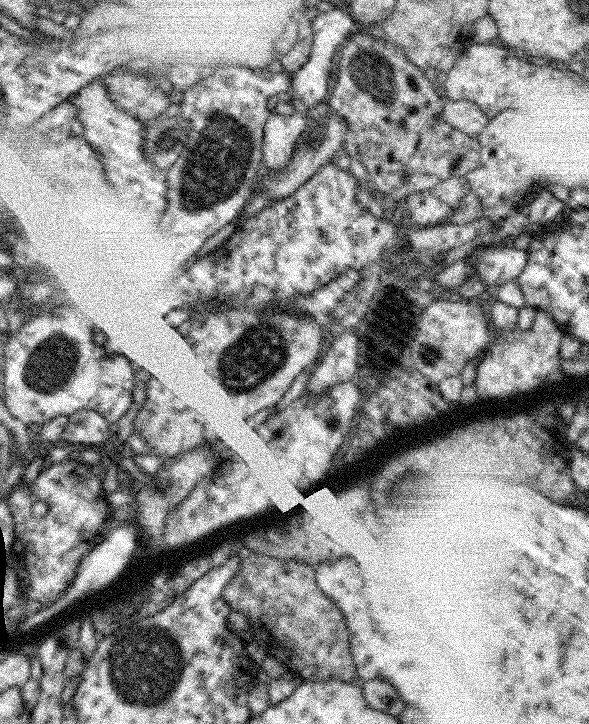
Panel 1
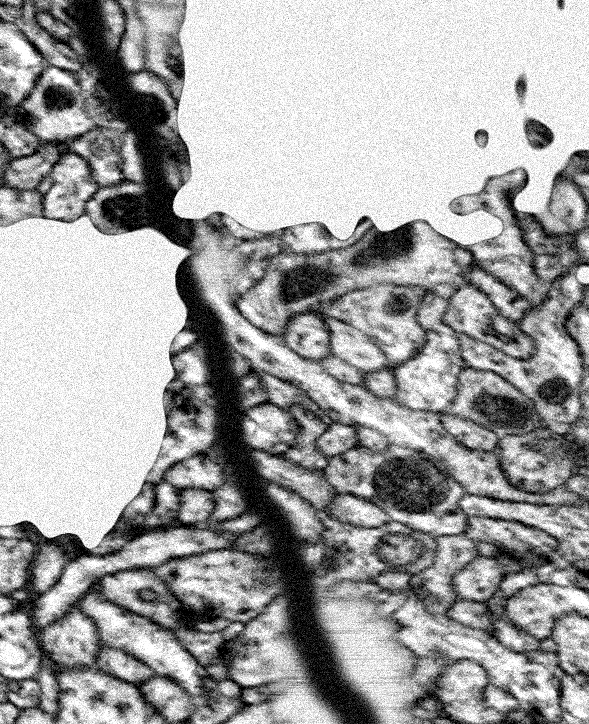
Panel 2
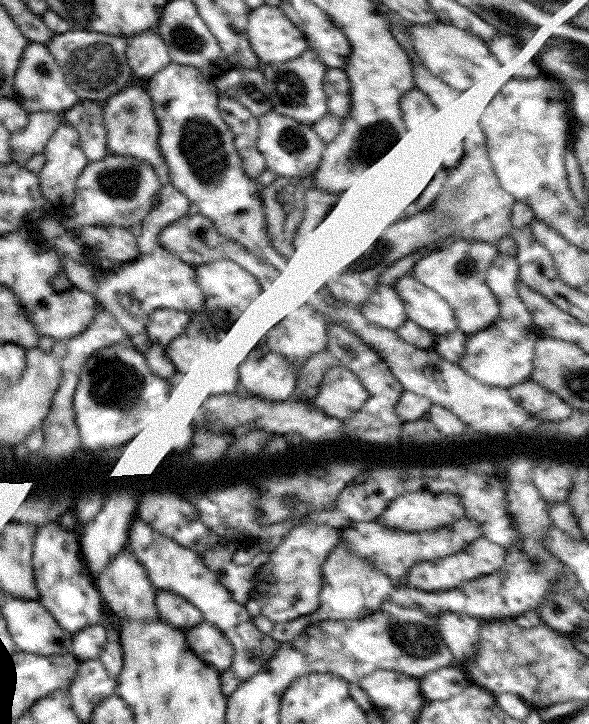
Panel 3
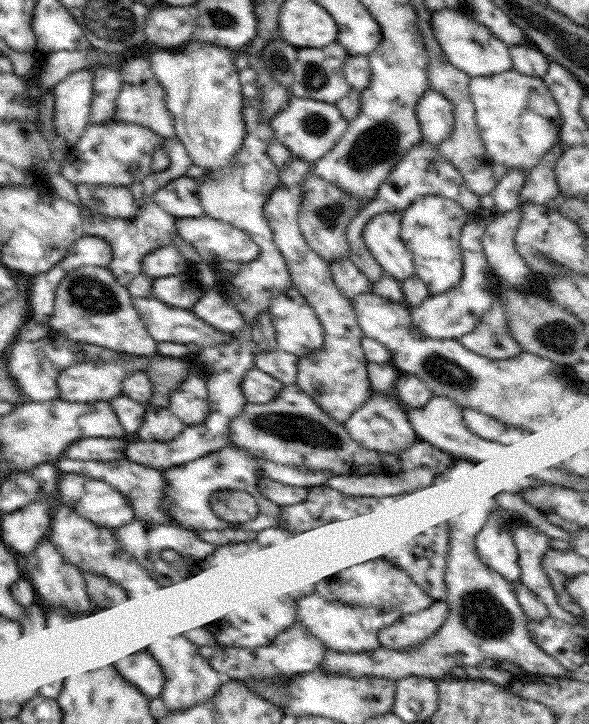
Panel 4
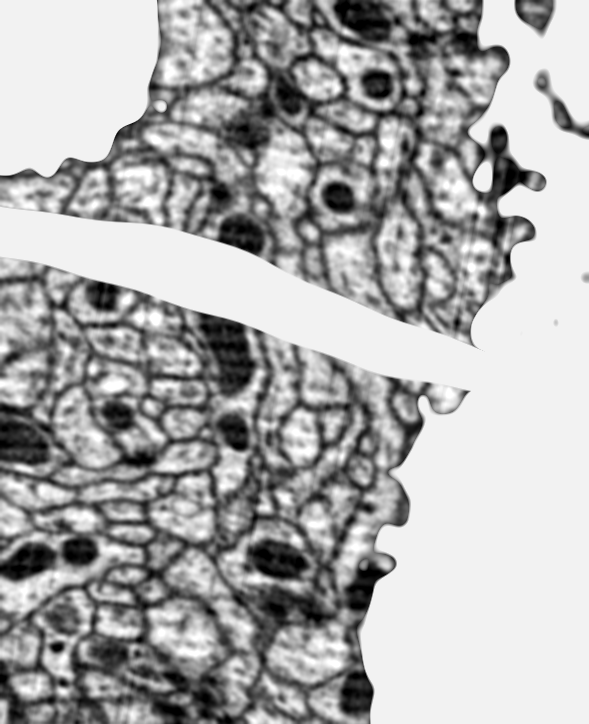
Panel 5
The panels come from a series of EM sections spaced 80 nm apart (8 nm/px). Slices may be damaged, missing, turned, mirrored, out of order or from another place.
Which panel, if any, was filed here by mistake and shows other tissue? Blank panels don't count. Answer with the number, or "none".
1

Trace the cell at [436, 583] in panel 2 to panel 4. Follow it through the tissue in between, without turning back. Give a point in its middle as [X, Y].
[484, 620]

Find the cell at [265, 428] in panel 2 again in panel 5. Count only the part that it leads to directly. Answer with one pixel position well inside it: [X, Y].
[301, 441]

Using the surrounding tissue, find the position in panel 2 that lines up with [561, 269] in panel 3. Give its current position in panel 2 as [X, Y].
[496, 309]

